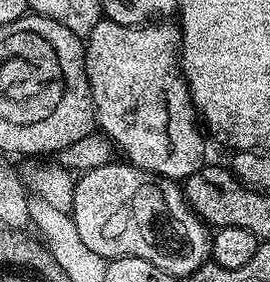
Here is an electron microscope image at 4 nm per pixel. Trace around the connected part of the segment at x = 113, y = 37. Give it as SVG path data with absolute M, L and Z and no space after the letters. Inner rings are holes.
M102 19L90 31L84 47L84 66L88 86L92 92L92 105L96 109L96 123L117 150L125 153L127 164L137 165L157 177L183 179L192 173L199 173L205 164L205 134L196 130L198 114L184 80L180 64L180 43L182 34L172 23L147 23L140 25L119 25Z

